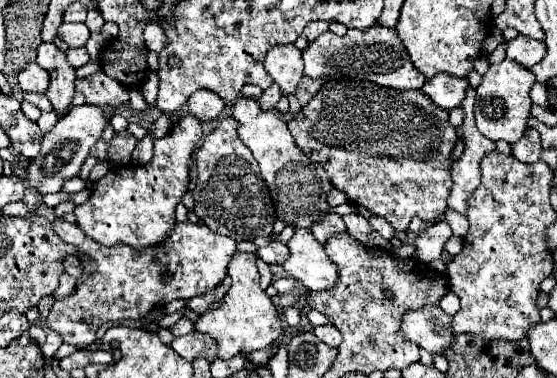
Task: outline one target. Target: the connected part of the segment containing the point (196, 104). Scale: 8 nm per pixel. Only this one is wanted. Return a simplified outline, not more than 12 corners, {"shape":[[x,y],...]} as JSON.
{"shape":[[202,89],[188,109],[200,121],[216,121],[224,101]]}

